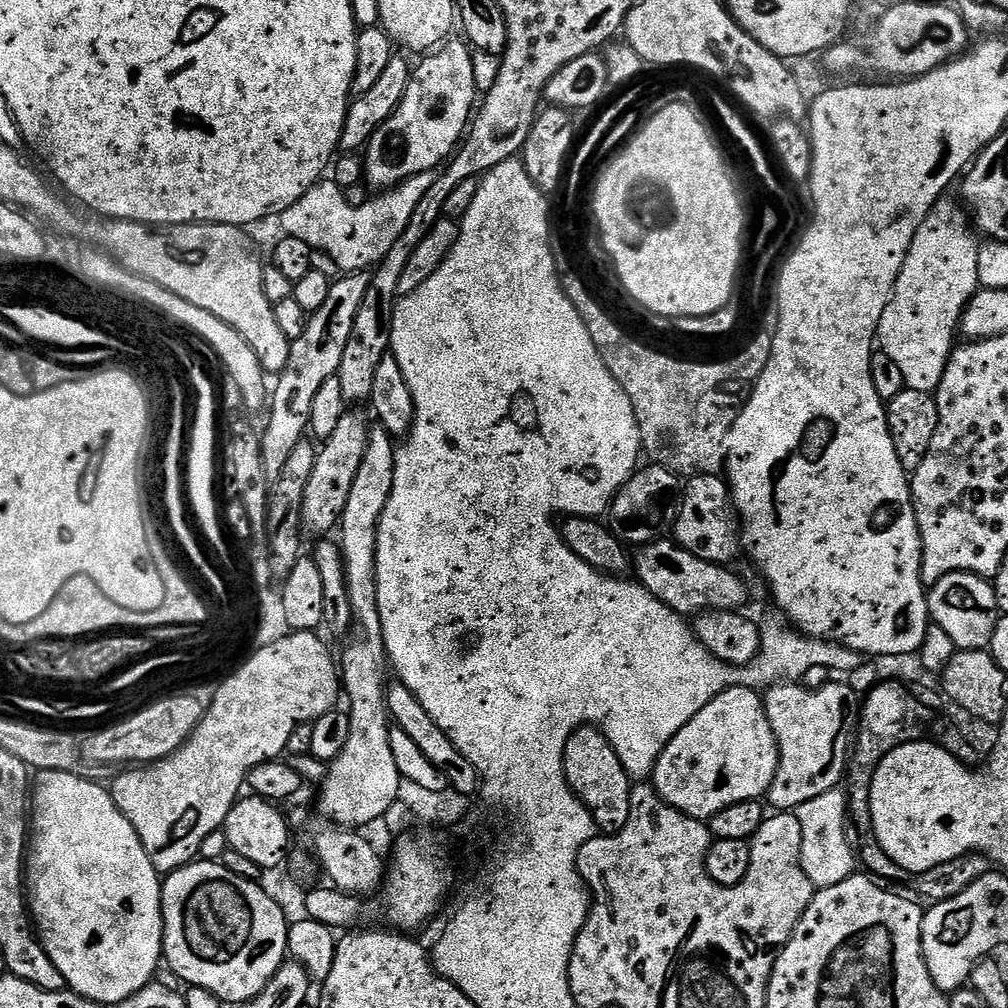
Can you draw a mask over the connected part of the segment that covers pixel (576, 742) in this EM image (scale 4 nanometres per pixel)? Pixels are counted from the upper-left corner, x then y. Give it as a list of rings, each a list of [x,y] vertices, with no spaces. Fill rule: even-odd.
[[[595,726],[578,728],[566,742],[564,751],[564,773],[568,785],[587,808],[588,813],[601,833],[611,834],[622,830],[630,819],[633,781],[622,766],[614,746],[605,738],[604,733]]]

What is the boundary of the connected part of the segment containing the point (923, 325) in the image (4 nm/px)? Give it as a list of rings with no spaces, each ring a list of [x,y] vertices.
[[[941,198],[918,226],[910,242],[910,250],[902,262],[896,285],[892,288],[892,297],[888,300],[886,310],[882,310],[882,318],[878,322],[876,340],[879,351],[887,354],[898,365],[898,370],[902,370],[905,388],[934,390],[940,385],[948,357],[957,343],[956,336],[964,307],[982,288],[978,278],[980,244],[977,233],[970,227],[965,209],[957,201],[956,205],[948,199]]]

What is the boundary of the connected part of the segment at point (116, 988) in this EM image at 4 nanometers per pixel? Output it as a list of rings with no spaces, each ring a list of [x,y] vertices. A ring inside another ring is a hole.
[[[40,772],[37,777],[37,780],[36,777],[34,780],[34,795],[30,800],[30,839],[26,844],[26,896],[30,901],[30,916],[34,921],[40,945],[46,950],[50,962],[54,962],[58,970],[62,970],[65,985],[77,996],[92,1000],[97,1006],[104,1006],[104,1004],[119,1006],[132,994],[137,994],[138,990],[155,981],[158,976],[156,967],[159,964],[161,967],[162,964],[164,915],[160,901],[161,873],[157,872],[156,867],[150,862],[134,826],[130,826],[127,818],[120,813],[107,787],[99,788],[98,785],[83,780],[83,775],[75,772]]]

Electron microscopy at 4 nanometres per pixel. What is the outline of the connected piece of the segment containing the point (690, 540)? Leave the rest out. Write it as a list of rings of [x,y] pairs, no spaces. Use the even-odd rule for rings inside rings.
[[[711,472],[687,477],[671,535],[680,547],[694,554],[694,558],[702,558],[706,562],[728,566],[733,563],[731,560],[736,555],[741,555],[738,517],[732,507],[732,492],[723,475]]]

